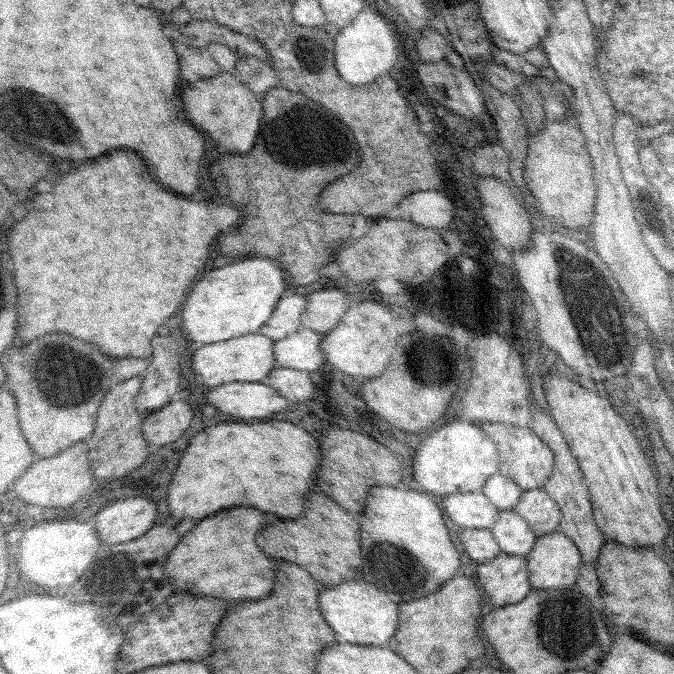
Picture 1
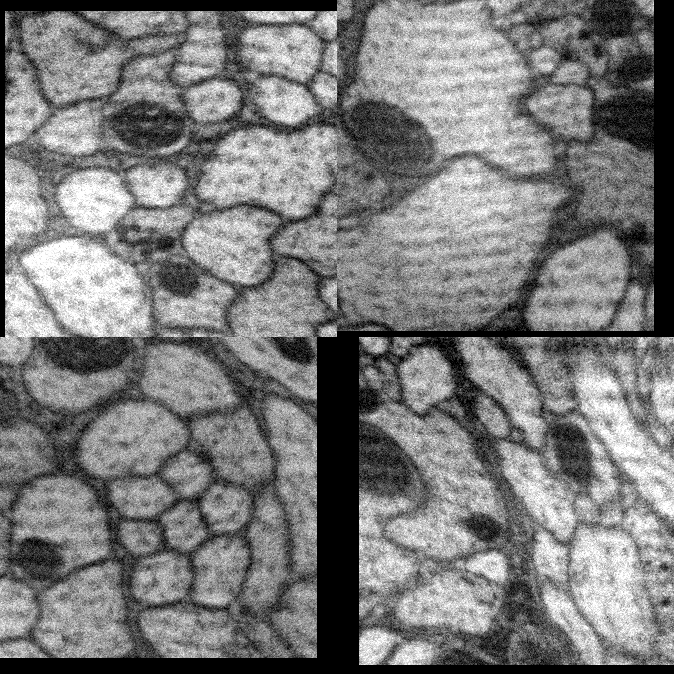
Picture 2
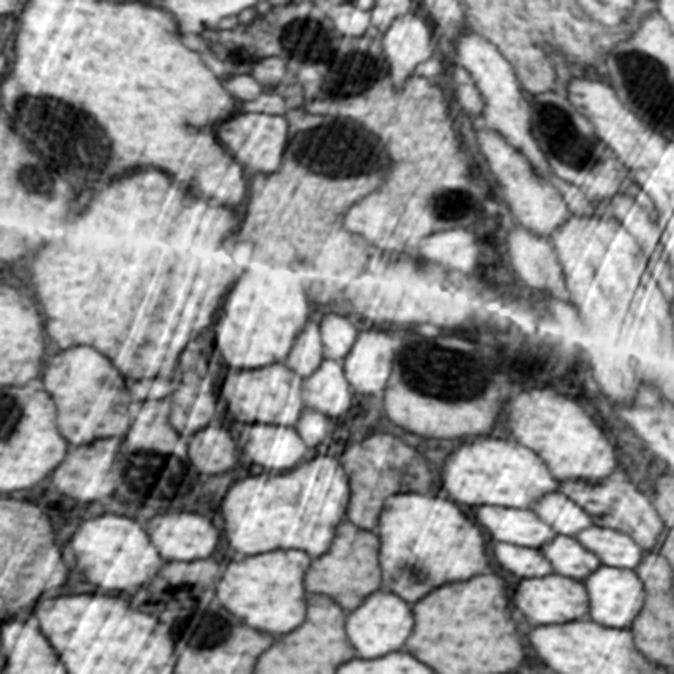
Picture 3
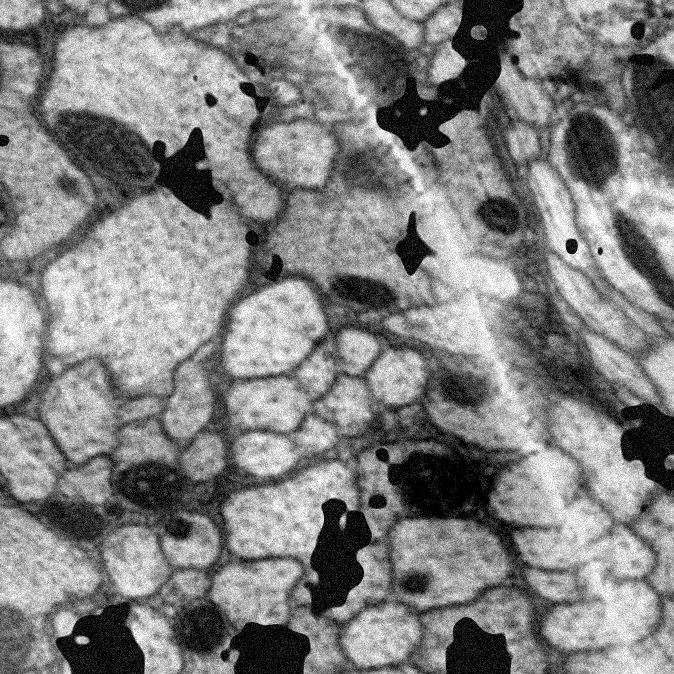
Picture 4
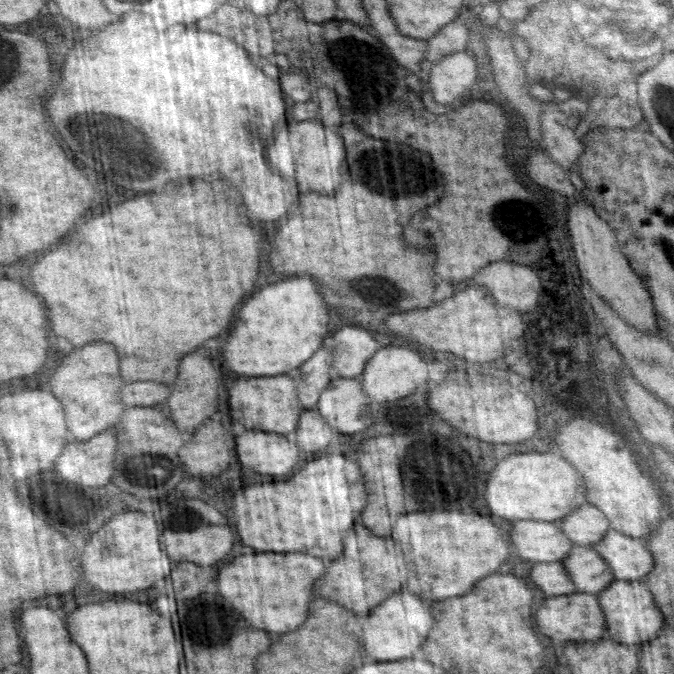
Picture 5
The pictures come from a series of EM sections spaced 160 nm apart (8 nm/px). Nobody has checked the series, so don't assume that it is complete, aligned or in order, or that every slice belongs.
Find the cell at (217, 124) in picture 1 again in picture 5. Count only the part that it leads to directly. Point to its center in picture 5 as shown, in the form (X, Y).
(310, 153)

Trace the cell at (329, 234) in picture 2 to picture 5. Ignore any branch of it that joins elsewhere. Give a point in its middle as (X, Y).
(372, 568)

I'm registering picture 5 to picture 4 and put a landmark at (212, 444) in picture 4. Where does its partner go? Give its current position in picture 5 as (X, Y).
(212, 433)

